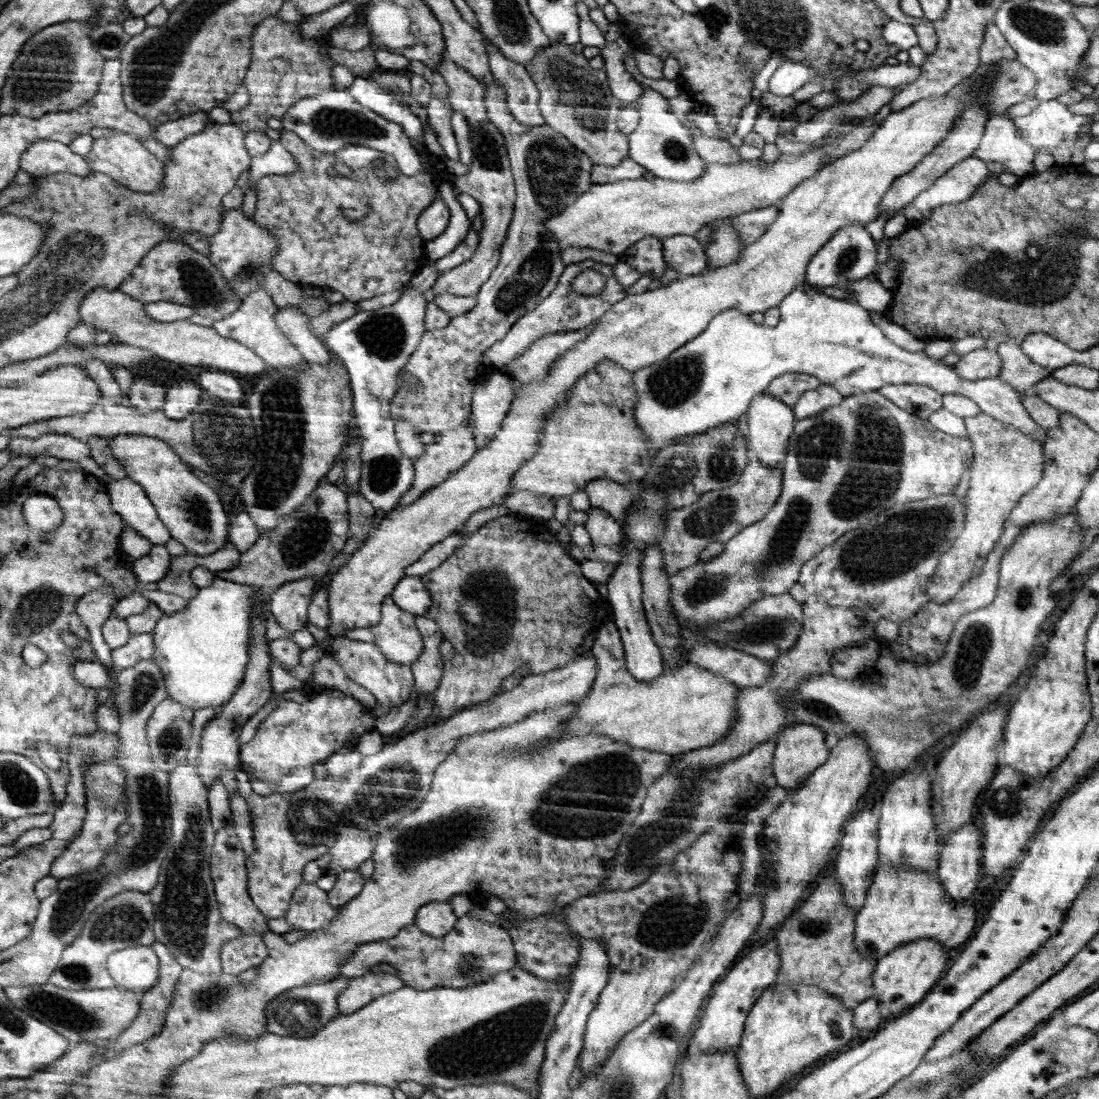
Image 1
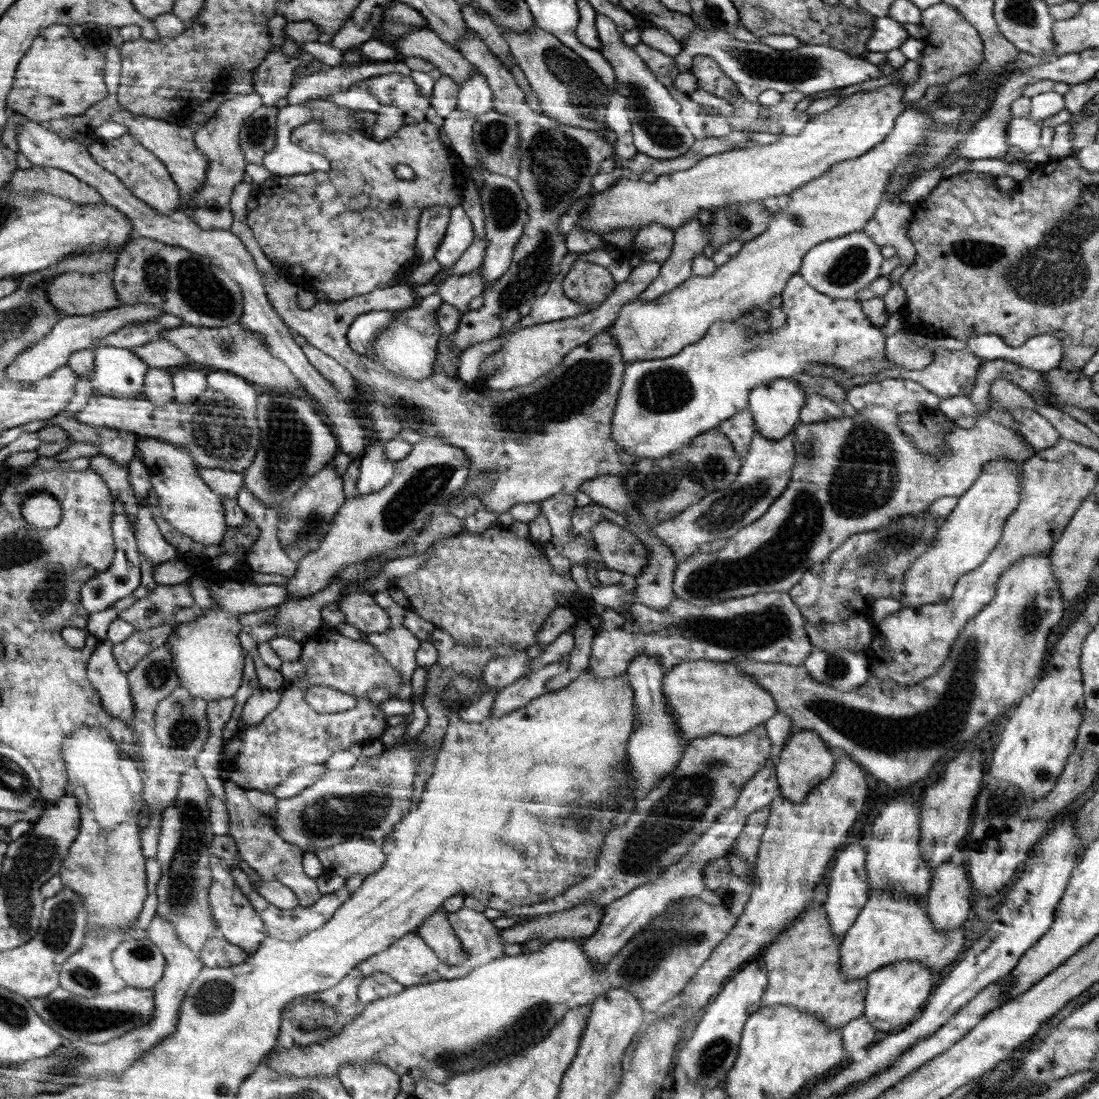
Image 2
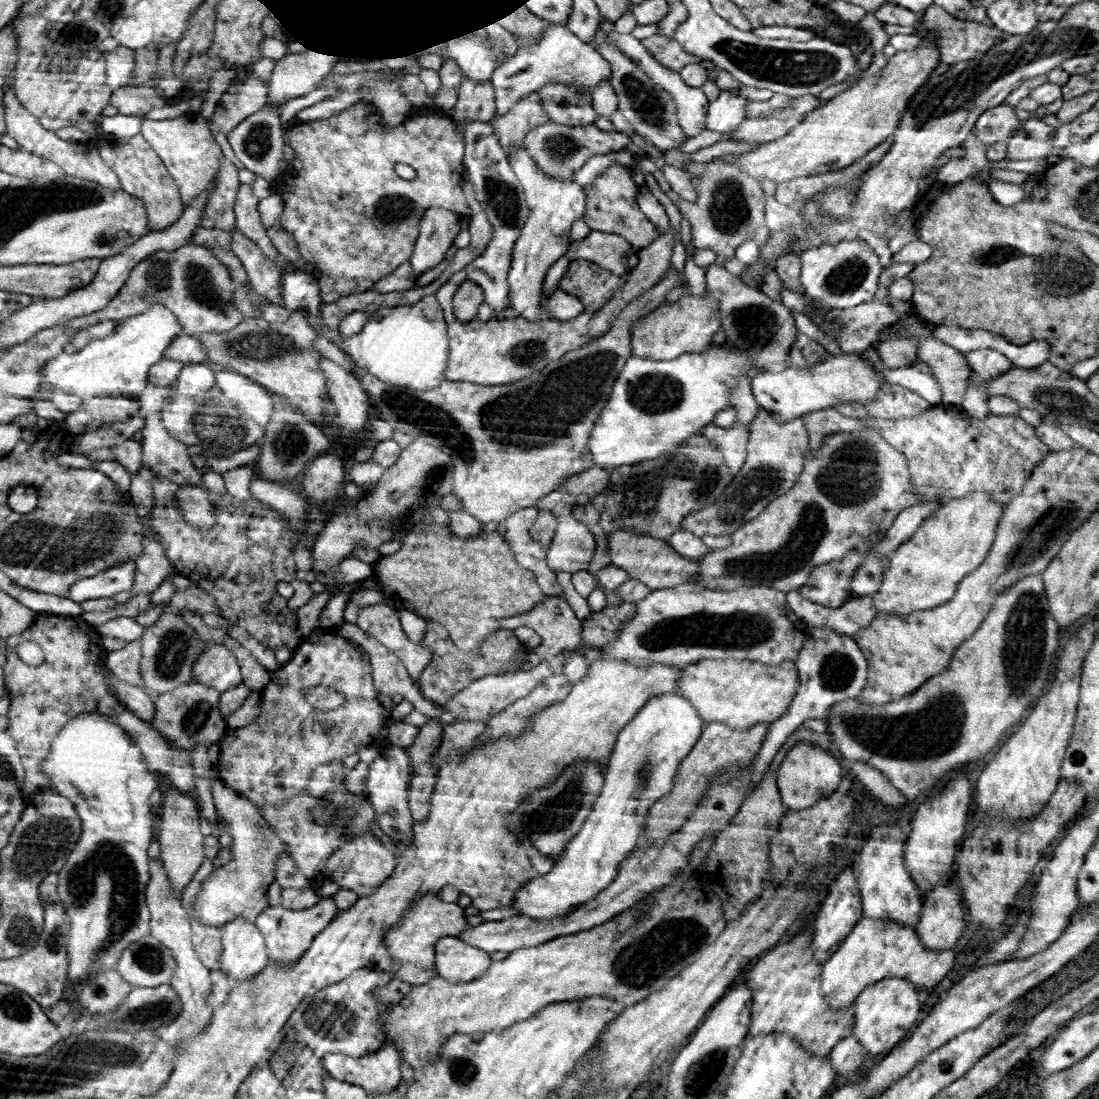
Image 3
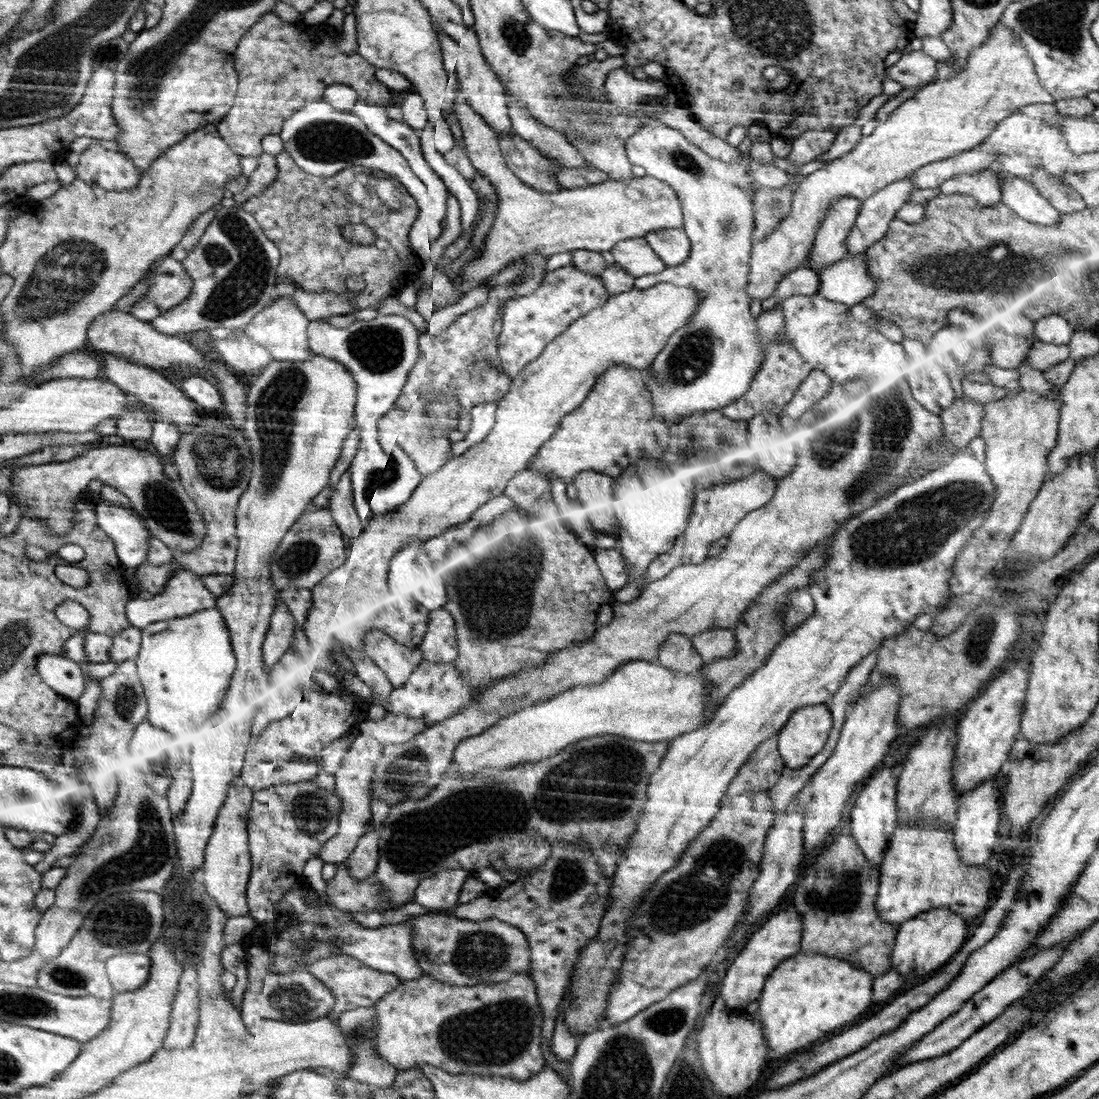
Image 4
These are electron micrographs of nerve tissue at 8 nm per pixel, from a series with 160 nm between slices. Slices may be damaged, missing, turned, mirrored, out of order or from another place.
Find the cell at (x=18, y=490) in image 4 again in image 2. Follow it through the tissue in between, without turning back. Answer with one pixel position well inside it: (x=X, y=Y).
(x=186, y=502)

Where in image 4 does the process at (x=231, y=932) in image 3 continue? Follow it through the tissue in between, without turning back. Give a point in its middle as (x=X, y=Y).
(x=228, y=870)

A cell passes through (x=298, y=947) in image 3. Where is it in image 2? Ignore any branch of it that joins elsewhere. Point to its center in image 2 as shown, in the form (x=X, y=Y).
(x=288, y=926)

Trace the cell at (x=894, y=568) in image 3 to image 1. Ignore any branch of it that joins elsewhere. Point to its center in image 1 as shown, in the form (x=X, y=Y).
(x=1007, y=464)

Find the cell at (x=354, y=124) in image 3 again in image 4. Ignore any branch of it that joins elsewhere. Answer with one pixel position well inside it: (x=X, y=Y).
(x=303, y=214)

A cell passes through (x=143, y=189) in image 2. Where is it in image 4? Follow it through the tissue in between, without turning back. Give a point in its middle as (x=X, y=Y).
(x=98, y=165)

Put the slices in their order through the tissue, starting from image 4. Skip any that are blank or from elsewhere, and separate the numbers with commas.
4, 1, 2, 3

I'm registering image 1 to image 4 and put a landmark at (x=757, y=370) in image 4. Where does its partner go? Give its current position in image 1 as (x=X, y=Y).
(x=761, y=377)

